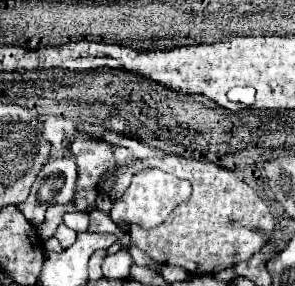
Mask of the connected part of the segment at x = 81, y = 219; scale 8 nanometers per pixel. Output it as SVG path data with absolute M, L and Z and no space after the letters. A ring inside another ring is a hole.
M63 212L63 222L81 232L81 230L87 230L89 228L89 214L81 214L81 212Z

